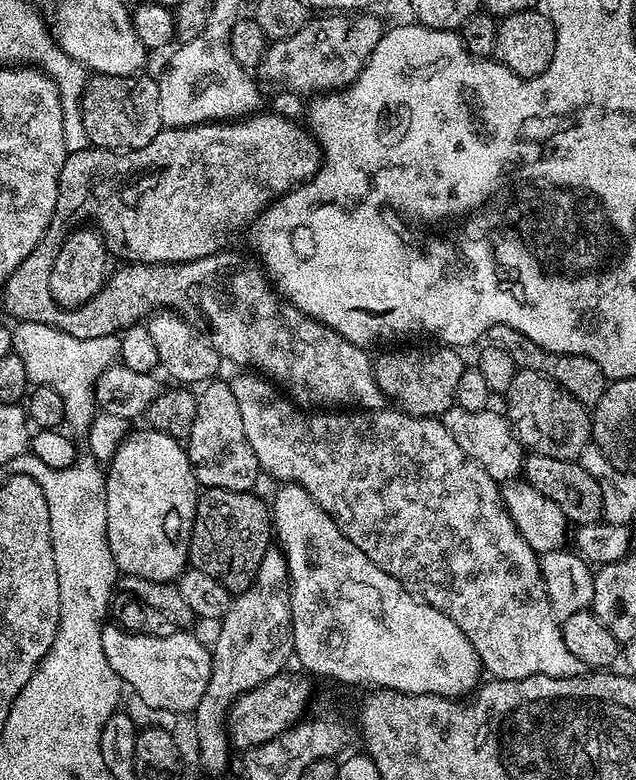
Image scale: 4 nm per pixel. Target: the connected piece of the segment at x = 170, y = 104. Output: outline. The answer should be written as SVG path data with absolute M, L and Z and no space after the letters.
M205 28L198 39L181 43L169 58L168 73L158 80L158 114L162 114L162 125L185 128L188 124L227 122L251 116L261 107L261 85L255 79L252 81L234 58L228 45L229 31L230 28Z

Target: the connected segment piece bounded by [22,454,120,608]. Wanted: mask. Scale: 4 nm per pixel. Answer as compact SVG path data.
M23 457L23 475L42 486L46 506L50 510L50 538L54 546L54 570L58 575L58 596L100 596L111 607L110 588L117 585L119 569L108 541L108 511L106 510L105 473L91 458L77 459L68 468L46 466L41 458Z

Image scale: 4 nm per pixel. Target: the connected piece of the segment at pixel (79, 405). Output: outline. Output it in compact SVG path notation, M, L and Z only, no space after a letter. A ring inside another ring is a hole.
M19 322L12 328L12 350L22 358L26 374L33 385L50 386L62 397L66 406L65 421L92 421L98 411L96 407L96 383L108 368L118 362L118 340L116 336L106 338L70 338L54 326L42 326L42 322Z

